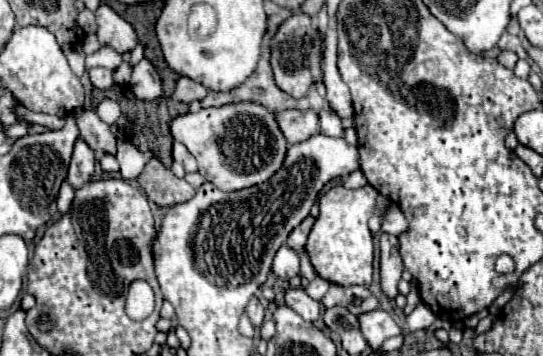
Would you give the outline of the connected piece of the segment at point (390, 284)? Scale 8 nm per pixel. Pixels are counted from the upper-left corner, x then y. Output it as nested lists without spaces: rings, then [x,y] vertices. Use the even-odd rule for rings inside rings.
[[[381,234],[379,248],[381,248],[381,290],[387,298],[395,300],[395,296],[399,294],[397,284],[399,284],[401,272],[403,272],[397,236]]]

